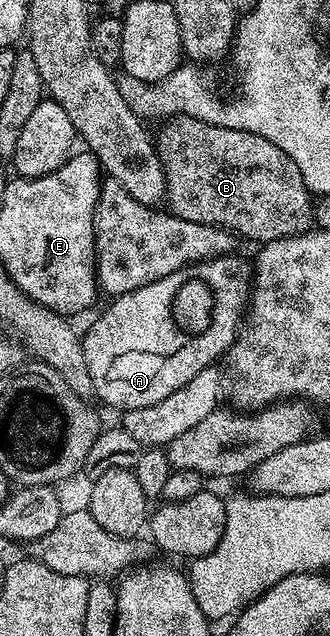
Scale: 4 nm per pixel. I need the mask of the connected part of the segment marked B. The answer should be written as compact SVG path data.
M180 113L169 118L163 124L165 127L161 129L160 136L155 136L156 152L160 155L165 173L167 210L182 221L213 223L215 227L224 227L241 240L253 239L256 245L313 230L314 199L294 161L290 161L290 157L286 157L278 145L266 141L266 137L213 123Z

